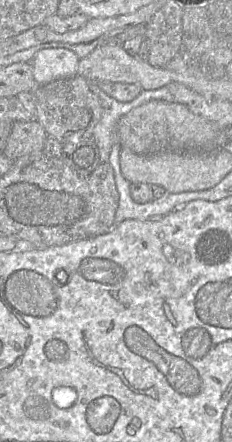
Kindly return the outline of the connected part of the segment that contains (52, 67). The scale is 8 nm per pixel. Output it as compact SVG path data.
M46 48L38 51L31 60L36 84L45 84L77 75L80 58L66 48Z

